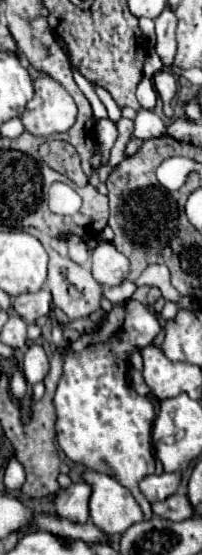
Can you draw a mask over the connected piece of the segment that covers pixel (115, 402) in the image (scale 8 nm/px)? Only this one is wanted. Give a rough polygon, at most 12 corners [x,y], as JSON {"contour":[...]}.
{"contour":[[113,305],[65,351],[57,443],[117,477],[145,519],[155,405],[127,385],[161,325]]}

